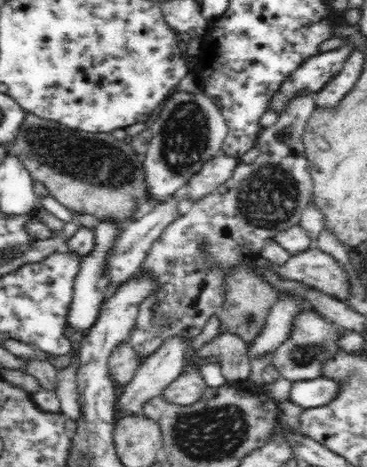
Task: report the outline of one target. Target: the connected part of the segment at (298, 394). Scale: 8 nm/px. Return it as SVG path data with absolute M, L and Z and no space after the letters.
M325 375L313 380L293 381L289 399L304 409L315 409L329 404L340 394L341 383Z

